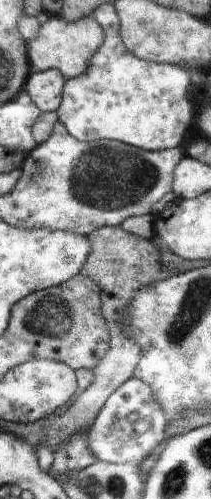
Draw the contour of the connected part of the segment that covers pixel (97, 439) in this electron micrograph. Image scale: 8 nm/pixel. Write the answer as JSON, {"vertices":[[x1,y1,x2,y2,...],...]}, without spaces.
{"vertices":[[133,376,108,400,86,431,86,439,89,450,98,462,139,466,164,441,168,425,154,390]]}

